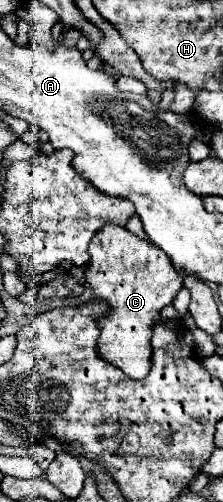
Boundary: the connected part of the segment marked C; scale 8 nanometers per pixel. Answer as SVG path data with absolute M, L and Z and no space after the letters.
M107 222L93 236L89 254L91 262L85 268L85 278L93 288L93 296L107 300L111 306L109 316L101 320L99 356L121 368L129 378L145 378L151 368L151 326L159 322L161 308L171 304L183 288L187 272L177 270L161 248L115 222Z

